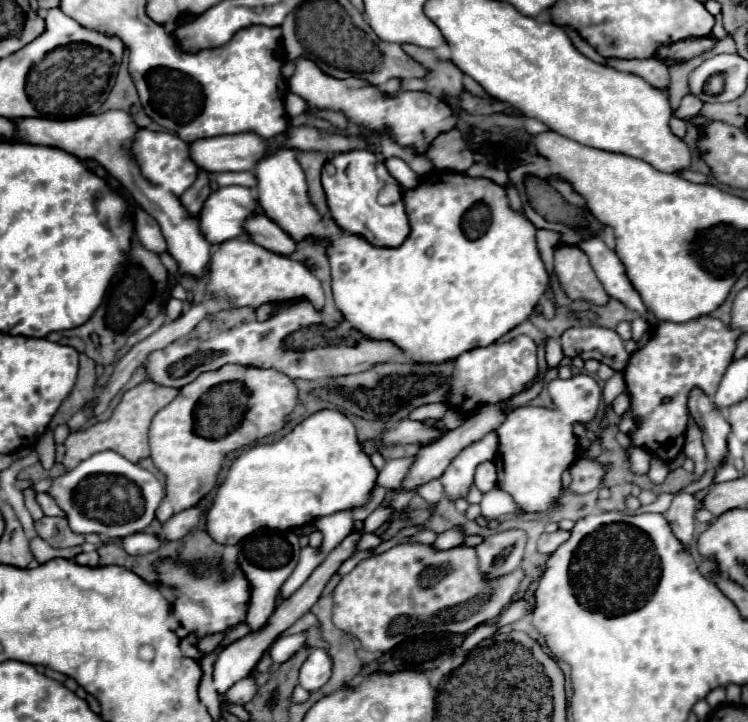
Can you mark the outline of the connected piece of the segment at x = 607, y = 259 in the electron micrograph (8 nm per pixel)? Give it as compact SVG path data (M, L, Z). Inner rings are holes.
M592 236L592 238L584 240L580 244L580 248L588 254L590 264L594 268L598 280L602 282L604 290L616 300L622 298L622 302L628 308L638 310L638 314L646 318L648 310L644 308L636 288L632 288L632 282L626 276L626 268L622 264L622 260L616 256L616 252L612 252L598 236Z

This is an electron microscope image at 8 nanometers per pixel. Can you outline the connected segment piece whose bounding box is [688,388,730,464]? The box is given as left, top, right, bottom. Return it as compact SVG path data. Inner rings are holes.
M692 388L692 392L688 394L688 412L704 432L704 448L708 460L712 464L724 462L730 424L726 422L726 418L722 418L722 412L718 408L712 408L712 398L704 396L700 388Z

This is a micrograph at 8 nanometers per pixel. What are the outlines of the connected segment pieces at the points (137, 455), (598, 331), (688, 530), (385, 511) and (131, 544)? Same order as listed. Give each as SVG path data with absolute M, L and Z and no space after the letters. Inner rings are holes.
M146 380L130 390L126 390L118 402L118 406L114 408L114 414L110 416L110 420L104 422L96 422L94 426L86 428L86 430L78 430L72 432L64 446L66 446L66 456L64 456L64 466L72 466L76 468L76 464L80 464L82 460L90 458L96 452L104 452L104 450L112 450L120 456L124 456L130 462L138 462L140 458L150 456L150 448L148 448L148 426L152 416L164 408L174 396L178 394L178 388L168 388L168 386L160 386L152 380ZM148 406L150 406L150 420L148 420Z
M596 324L568 328L560 336L560 344L566 356L580 356L582 360L594 358L614 372L624 372L630 358L624 350L624 340L614 330Z
M680 494L674 498L672 506L664 512L674 536L688 548L694 540L694 512L696 500L692 494Z
M376 508L376 510L364 520L364 528L362 528L362 532L376 532L376 530L388 520L390 514L392 514L390 508Z
M138 532L132 536L124 538L124 550L128 554L148 554L148 552L156 552L164 542L158 536L146 534L146 532Z

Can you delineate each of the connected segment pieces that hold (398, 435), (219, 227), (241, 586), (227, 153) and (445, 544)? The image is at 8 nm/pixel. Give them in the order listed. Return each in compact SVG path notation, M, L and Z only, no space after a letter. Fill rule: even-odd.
M402 420L396 428L390 428L384 436L384 444L432 444L432 440L440 440L442 432L436 426L428 426L424 422L414 422L414 420Z
M226 186L218 188L204 202L200 224L206 240L218 244L244 236L244 220L258 212L258 198L250 188Z
M170 560L158 562L156 570L160 574L160 582L178 594L172 604L172 612L188 632L206 636L212 632L224 632L226 628L232 628L246 620L250 586L240 570L224 570L222 566L218 566L210 572L210 576L200 576L196 568Z
M240 132L240 136L214 136L190 144L192 160L212 174L252 170L256 160L264 156L264 148L268 148L268 144L264 144L254 132Z
M454 526L442 534L438 534L436 542L432 544L436 550L448 550L448 548L454 548L454 546L460 546L464 542L466 534L464 534L464 526Z

